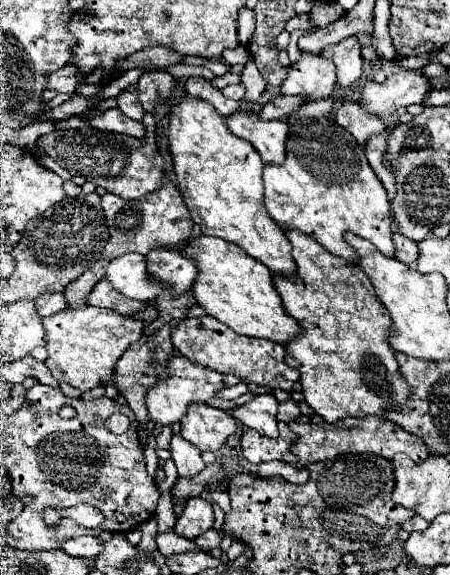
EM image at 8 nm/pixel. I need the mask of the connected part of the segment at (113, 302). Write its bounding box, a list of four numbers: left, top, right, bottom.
[86,279,148,315]

